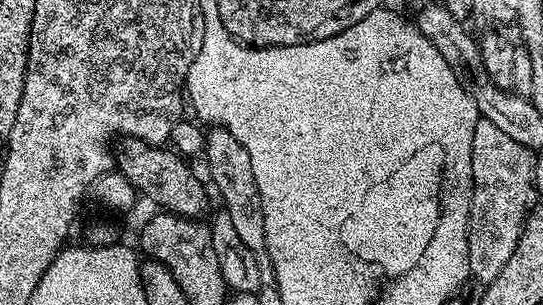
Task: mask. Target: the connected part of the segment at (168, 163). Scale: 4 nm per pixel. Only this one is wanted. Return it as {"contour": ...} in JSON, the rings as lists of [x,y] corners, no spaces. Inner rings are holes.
{"contour":[[[124,137],[116,145],[116,169],[126,176],[128,183],[132,183],[141,196],[143,193],[148,200],[155,201],[159,210],[191,219],[201,218],[201,213],[206,209],[206,189],[177,155],[173,148],[149,145],[135,137]]]}

